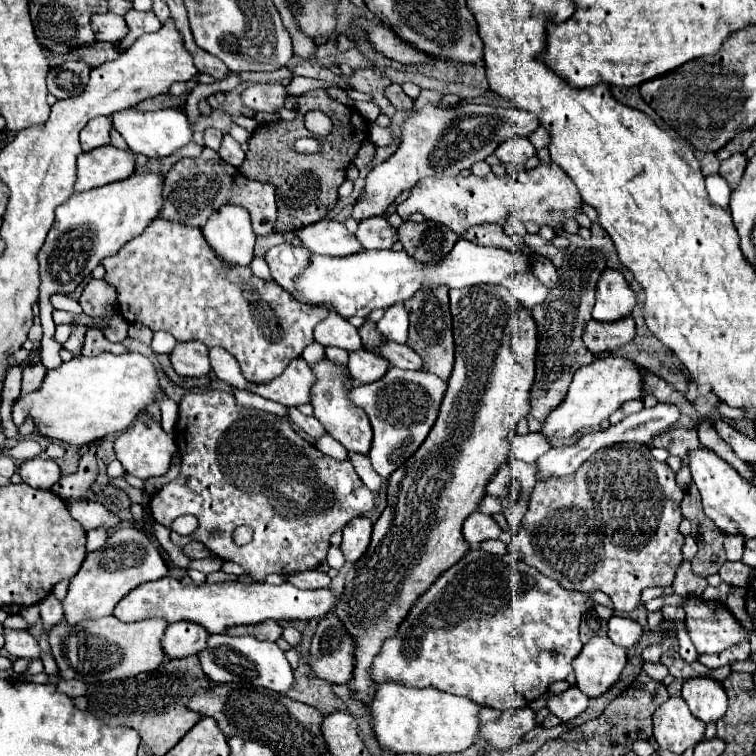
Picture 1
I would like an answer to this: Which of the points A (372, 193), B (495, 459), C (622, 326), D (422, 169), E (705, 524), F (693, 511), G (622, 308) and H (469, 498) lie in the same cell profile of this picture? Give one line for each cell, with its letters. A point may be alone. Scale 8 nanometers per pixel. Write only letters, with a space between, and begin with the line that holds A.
A D
B H
C
E F
G

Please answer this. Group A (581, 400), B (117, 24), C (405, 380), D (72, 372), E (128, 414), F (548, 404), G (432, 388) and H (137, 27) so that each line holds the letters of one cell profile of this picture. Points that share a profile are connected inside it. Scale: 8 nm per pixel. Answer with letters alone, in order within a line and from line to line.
A
B
C G
D E
F
H

